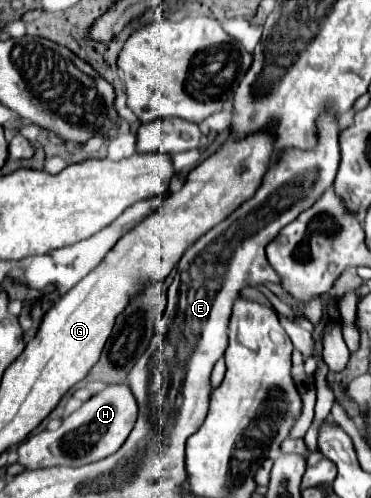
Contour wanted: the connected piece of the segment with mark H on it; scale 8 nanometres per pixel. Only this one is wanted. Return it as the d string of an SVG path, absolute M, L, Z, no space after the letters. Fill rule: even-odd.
M127 383L105 385L99 393L95 393L89 401L85 401L75 413L61 421L61 427L55 431L41 431L25 439L17 453L17 463L25 469L45 469L45 467L81 467L85 463L93 463L113 455L129 437L135 421L137 421L137 399L133 397Z

